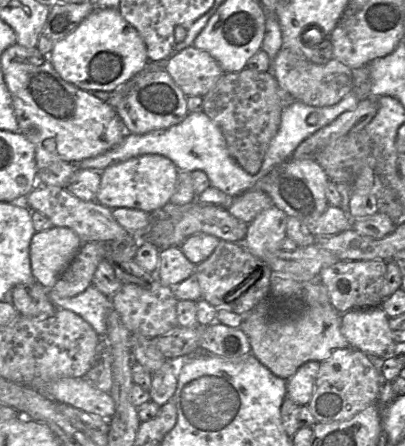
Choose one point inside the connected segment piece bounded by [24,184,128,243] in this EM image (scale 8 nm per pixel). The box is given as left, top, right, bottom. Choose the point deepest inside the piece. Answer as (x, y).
(93, 222)

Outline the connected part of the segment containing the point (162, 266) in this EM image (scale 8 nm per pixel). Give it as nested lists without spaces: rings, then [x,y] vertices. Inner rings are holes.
[[[171,246],[160,250],[155,277],[171,287],[187,279],[194,270],[195,265],[187,259],[180,246]]]

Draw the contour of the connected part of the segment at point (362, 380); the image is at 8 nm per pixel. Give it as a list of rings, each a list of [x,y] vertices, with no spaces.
[[[350,346],[338,349],[320,362],[314,391],[307,406],[318,423],[349,420],[370,404],[378,403],[382,382],[381,375],[367,354]]]

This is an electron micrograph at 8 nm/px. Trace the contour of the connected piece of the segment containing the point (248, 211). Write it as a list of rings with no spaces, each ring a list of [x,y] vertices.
[[[251,188],[233,197],[226,208],[233,216],[249,224],[260,212],[272,205],[267,192]]]

